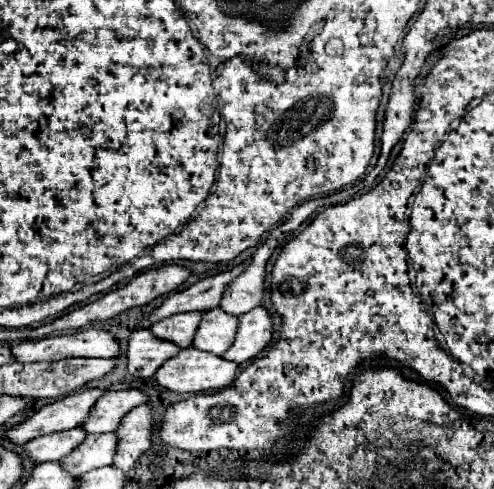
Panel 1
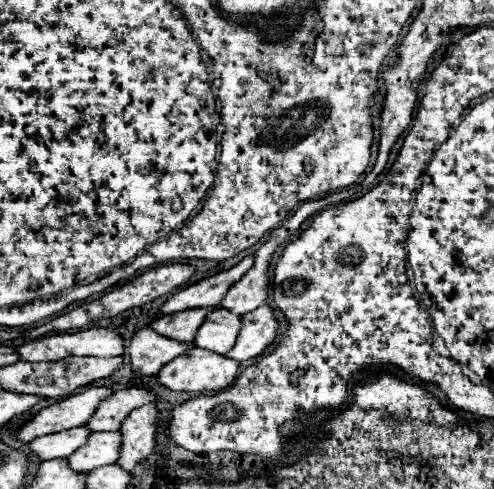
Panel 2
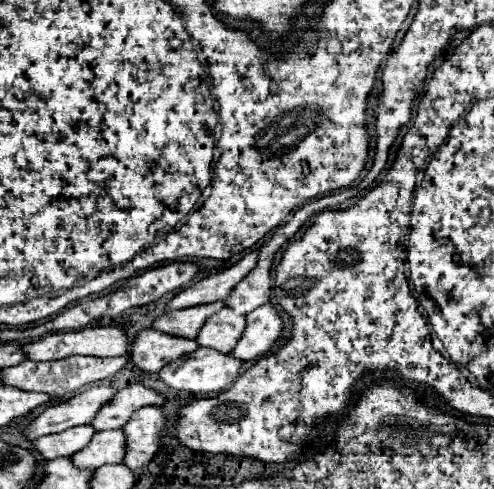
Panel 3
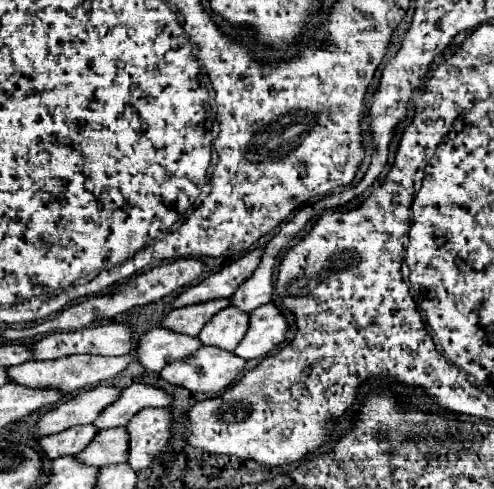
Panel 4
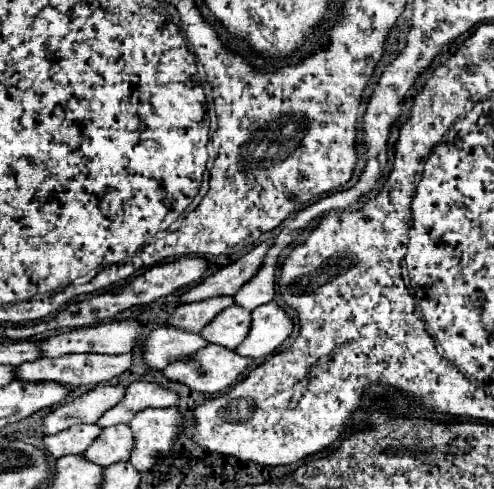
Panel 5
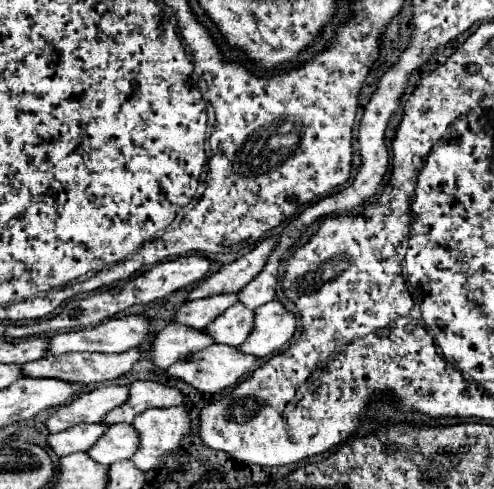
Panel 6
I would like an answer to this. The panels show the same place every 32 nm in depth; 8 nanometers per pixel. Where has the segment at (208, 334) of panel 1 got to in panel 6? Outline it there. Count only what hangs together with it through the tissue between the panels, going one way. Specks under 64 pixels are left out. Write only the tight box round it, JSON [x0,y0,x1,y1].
[206,302,254,346]

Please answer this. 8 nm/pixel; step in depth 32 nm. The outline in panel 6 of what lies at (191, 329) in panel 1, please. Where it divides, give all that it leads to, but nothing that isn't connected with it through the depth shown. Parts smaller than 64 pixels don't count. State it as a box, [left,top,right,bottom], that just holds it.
[176,294,238,330]

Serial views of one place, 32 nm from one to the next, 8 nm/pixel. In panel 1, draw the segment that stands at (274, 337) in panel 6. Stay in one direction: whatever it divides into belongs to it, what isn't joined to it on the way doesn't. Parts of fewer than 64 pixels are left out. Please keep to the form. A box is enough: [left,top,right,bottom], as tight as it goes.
[222,306,274,364]

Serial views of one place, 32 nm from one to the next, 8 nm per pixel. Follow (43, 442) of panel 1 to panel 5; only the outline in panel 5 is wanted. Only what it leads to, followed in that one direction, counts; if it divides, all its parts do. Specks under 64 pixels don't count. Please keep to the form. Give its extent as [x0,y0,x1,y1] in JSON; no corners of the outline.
[44,424,102,458]

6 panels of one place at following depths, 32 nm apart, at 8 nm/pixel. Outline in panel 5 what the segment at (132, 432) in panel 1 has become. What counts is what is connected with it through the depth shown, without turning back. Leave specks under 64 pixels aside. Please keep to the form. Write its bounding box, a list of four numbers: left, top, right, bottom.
[130,408,184,472]

